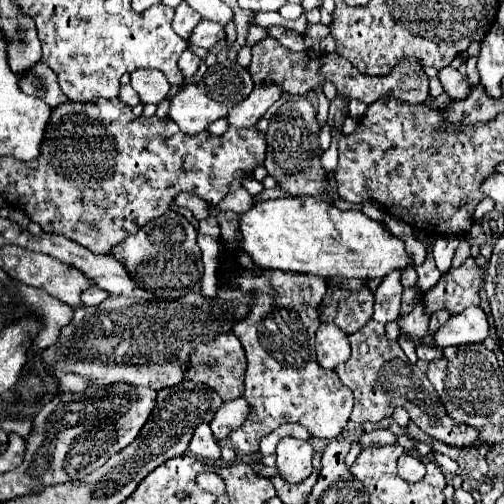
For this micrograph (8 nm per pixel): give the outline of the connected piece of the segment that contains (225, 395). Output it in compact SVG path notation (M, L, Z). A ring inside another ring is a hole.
M223 332L213 342L205 342L201 346L197 346L197 350L193 350L193 354L189 354L189 370L185 370L185 378L191 382L209 386L211 390L215 390L221 396L223 402L227 402L227 400L235 400L243 394L245 366L247 366L247 360L245 360L241 342L231 332Z

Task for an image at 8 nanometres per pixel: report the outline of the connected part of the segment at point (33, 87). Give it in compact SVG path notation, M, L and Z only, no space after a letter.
M43 62L35 64L27 74L21 76L19 88L29 96L41 98L51 108L57 108L67 100L57 84L57 74L53 74L53 70L49 70L49 66L45 66Z

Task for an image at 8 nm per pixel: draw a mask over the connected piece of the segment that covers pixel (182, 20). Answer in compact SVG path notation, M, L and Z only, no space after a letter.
M181 2L175 10L175 18L173 18L173 30L177 36L181 36L183 40L189 40L193 28L197 26L197 22L201 20L201 16L189 8L185 2Z

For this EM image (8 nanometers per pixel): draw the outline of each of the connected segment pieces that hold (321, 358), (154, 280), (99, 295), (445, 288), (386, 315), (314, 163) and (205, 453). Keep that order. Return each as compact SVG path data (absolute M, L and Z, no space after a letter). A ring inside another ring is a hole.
M321 324L315 336L317 362L323 368L333 370L335 366L343 364L349 358L349 354L351 354L351 346L347 334L333 324Z
M173 210L151 220L137 234L127 236L121 246L113 248L115 258L127 268L133 280L147 292L159 290L195 290L201 286L203 262L201 248L195 242L197 230Z
M93 286L93 288L89 288L89 290L85 290L81 294L81 300L83 300L85 306L97 306L97 304L101 304L107 298L109 298L109 294L105 294L105 290L101 290L97 286Z
M469 258L461 268L449 270L441 276L437 286L433 286L425 296L427 312L447 308L453 314L463 312L469 306L479 306L479 290L483 282L485 270L475 264L473 258Z
M393 272L381 280L381 284L375 290L375 314L373 320L379 320L387 324L389 320L399 318L399 306L401 306L401 272Z
M305 98L287 100L269 122L267 130L267 172L277 178L279 188L287 190L291 196L319 196L325 194L327 174L321 168L321 148L319 148L319 124L315 118L315 108Z
M199 424L197 430L193 432L189 450L193 454L197 454L199 458L209 458L209 460L219 460L221 458L221 448L217 444L217 440L213 438L213 432L209 428L209 424Z

